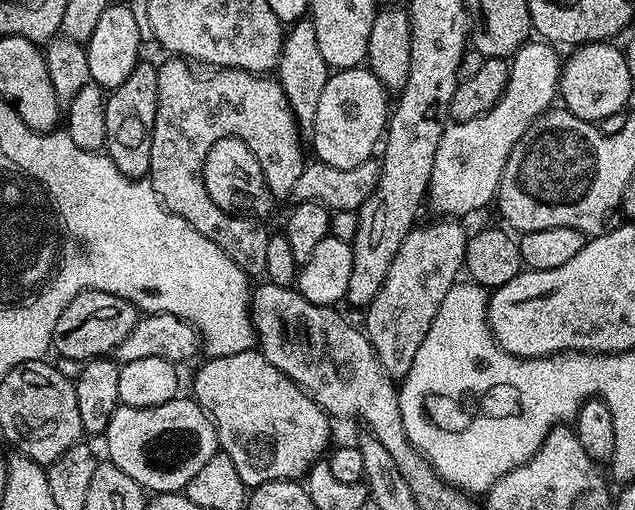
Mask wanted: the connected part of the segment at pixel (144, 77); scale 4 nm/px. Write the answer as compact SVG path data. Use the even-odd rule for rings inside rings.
M141 61L134 73L122 81L122 85L111 88L104 100L106 113L106 154L126 177L142 179L150 169L150 145L154 133L154 117L158 113L157 64Z

